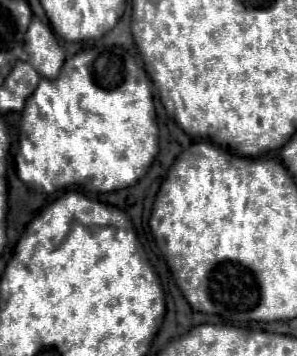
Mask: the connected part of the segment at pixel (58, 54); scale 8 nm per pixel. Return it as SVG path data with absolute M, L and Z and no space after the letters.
M33 17L25 31L25 51L29 55L29 63L41 77L57 77L57 71L65 61L65 51L57 43L51 27L39 17Z

